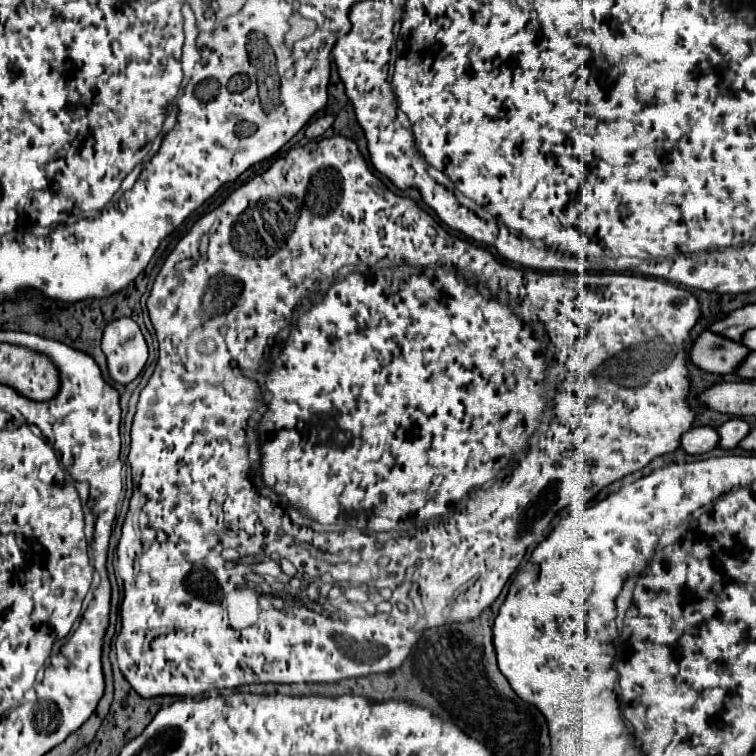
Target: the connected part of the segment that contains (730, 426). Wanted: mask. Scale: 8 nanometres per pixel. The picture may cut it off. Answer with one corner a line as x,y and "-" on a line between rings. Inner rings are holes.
729,419
727,423
723,423
719,427
719,447
721,449
735,449
739,445
739,441
743,441
747,437
747,433
751,431
749,423
745,419

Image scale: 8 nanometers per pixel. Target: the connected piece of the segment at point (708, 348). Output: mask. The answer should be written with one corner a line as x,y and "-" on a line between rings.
703,331
691,349
691,361
703,371
725,375
735,373
735,369
747,359
749,353
751,351
739,341

